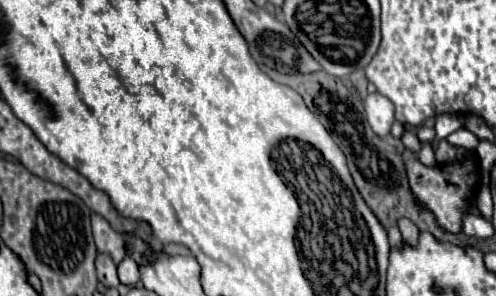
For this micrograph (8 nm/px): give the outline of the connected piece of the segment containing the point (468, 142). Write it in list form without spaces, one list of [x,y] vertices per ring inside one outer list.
[[[461,127],[461,129],[457,129],[457,131],[453,131],[453,133],[449,135],[449,143],[451,143],[451,145],[457,145],[457,147],[475,149],[477,143],[479,143],[479,139],[477,139],[469,129]]]

